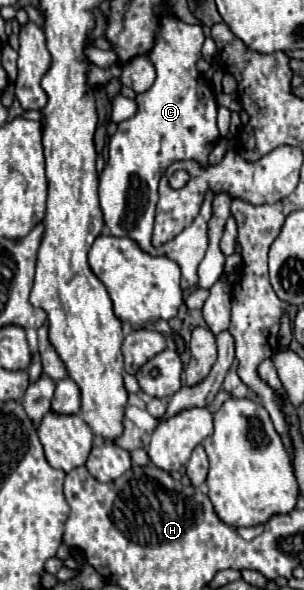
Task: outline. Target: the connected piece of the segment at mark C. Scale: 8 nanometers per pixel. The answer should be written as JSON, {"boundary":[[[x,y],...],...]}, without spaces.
{"boundary":[[[165,16],[161,20],[159,26],[159,34],[155,40],[153,50],[149,52],[149,58],[157,70],[157,78],[153,82],[153,86],[143,92],[137,94],[135,102],[137,102],[137,112],[135,116],[131,116],[129,120],[123,120],[117,128],[117,132],[109,138],[109,158],[103,166],[103,172],[99,174],[99,204],[105,216],[105,224],[109,228],[111,236],[125,236],[131,238],[139,244],[139,248],[151,256],[167,256],[173,262],[179,264],[181,268],[181,288],[183,290],[191,290],[197,286],[197,266],[205,256],[207,250],[207,242],[209,242],[209,220],[211,220],[211,202],[213,202],[213,190],[207,190],[205,194],[205,202],[203,208],[199,212],[199,216],[193,220],[193,224],[183,230],[179,234],[179,238],[169,240],[169,246],[161,246],[161,250],[153,248],[151,244],[151,232],[153,232],[153,216],[155,216],[155,204],[157,204],[157,184],[159,178],[165,174],[165,170],[177,162],[177,160],[195,160],[199,162],[203,168],[209,166],[209,154],[215,148],[217,140],[219,140],[219,128],[217,128],[217,102],[213,96],[213,90],[209,86],[209,82],[203,78],[203,74],[199,74],[197,70],[197,60],[201,56],[201,48],[205,42],[205,34],[203,28],[199,24],[187,24],[177,16]]]}

